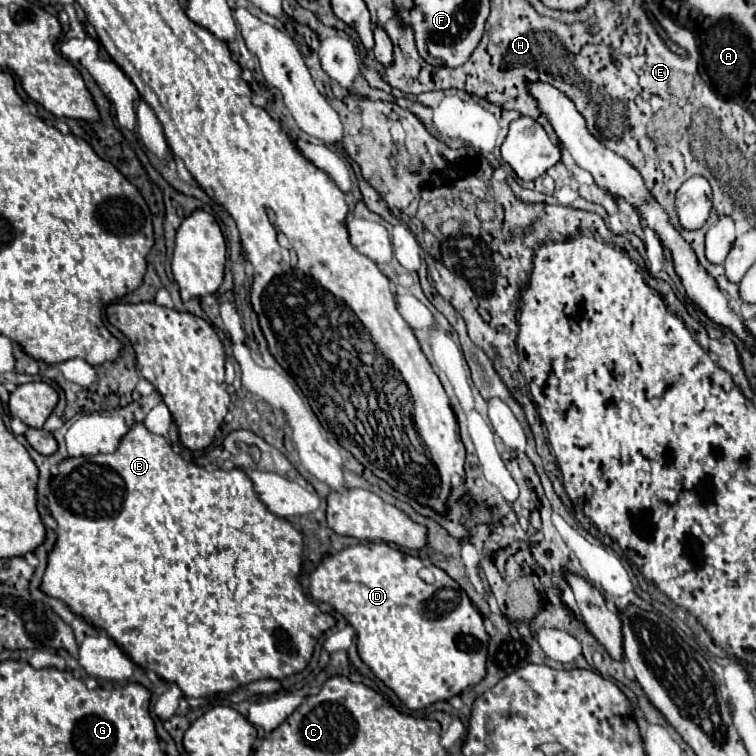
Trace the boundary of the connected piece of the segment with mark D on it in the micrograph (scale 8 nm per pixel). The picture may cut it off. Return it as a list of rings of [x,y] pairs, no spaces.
[[[366,543],[366,545],[352,545],[352,547],[346,547],[342,549],[340,553],[336,555],[328,555],[326,559],[320,561],[320,565],[312,571],[310,575],[310,595],[316,599],[316,601],[324,601],[328,603],[330,607],[334,607],[338,613],[342,613],[348,623],[356,629],[358,633],[358,653],[362,657],[362,661],[376,673],[376,677],[380,681],[384,681],[386,687],[390,687],[410,709],[424,709],[436,701],[444,701],[444,699],[450,699],[450,695],[460,695],[464,689],[480,683],[484,677],[486,677],[486,647],[488,647],[488,633],[484,629],[484,619],[480,615],[480,611],[474,607],[474,603],[470,601],[470,597],[466,595],[466,591],[454,583],[454,579],[450,579],[450,575],[446,575],[446,571],[430,565],[430,571],[434,575],[432,581],[426,581],[422,579],[420,571],[424,571],[424,563],[420,561],[420,557],[416,555],[408,555],[396,547],[390,547],[388,543]]]

